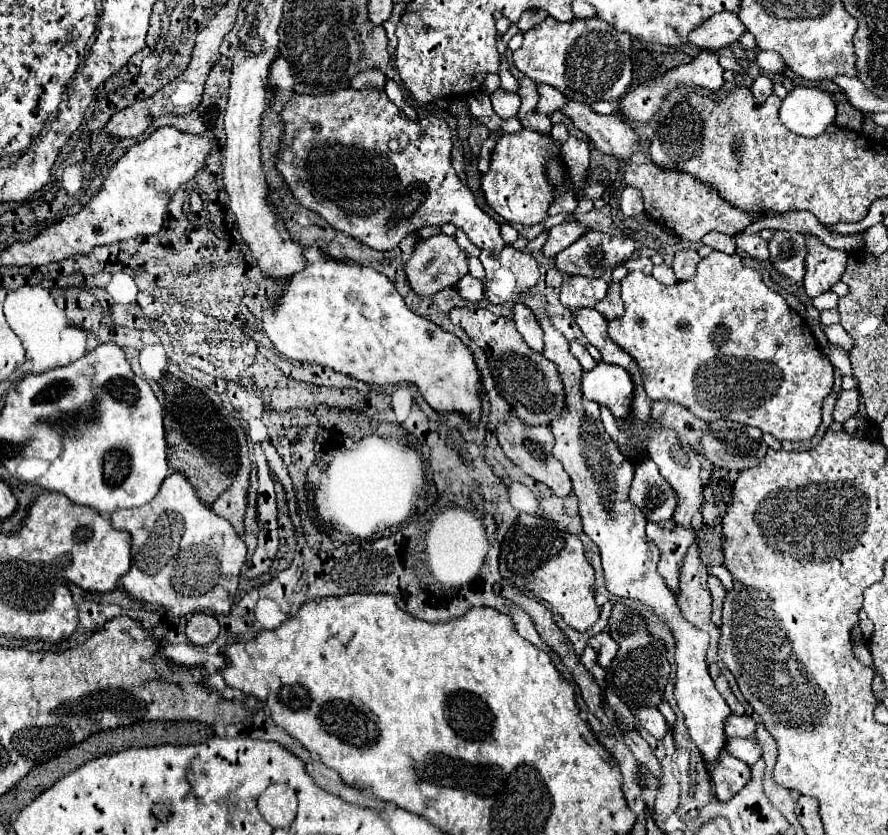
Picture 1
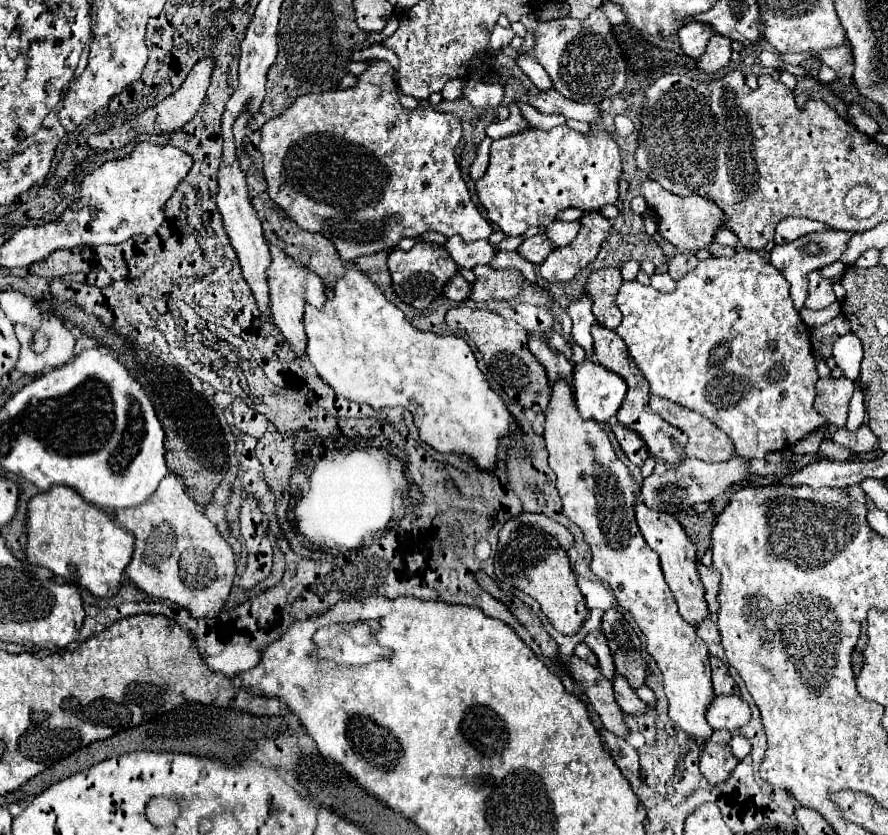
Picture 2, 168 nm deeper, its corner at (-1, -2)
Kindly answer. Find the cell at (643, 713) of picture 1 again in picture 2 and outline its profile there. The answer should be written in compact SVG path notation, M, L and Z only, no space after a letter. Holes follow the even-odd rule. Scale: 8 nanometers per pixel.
M616 675L614 679L614 695L616 695L616 701L620 705L620 709L628 715L644 715L648 713L648 705L636 695L636 691L628 685L628 681L624 681L624 677Z

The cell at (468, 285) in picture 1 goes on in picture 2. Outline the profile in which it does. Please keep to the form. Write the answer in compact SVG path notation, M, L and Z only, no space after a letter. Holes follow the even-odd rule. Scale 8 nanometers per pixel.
M456 275L452 277L446 287L444 287L444 295L452 301L458 301L458 303L464 303L468 299L468 293L470 293L470 283L462 277L462 275Z

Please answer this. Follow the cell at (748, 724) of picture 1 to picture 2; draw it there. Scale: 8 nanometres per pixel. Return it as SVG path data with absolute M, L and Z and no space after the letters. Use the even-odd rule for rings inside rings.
M716 695L714 703L708 707L708 723L712 729L724 731L738 731L750 721L750 707L738 695L722 697Z

